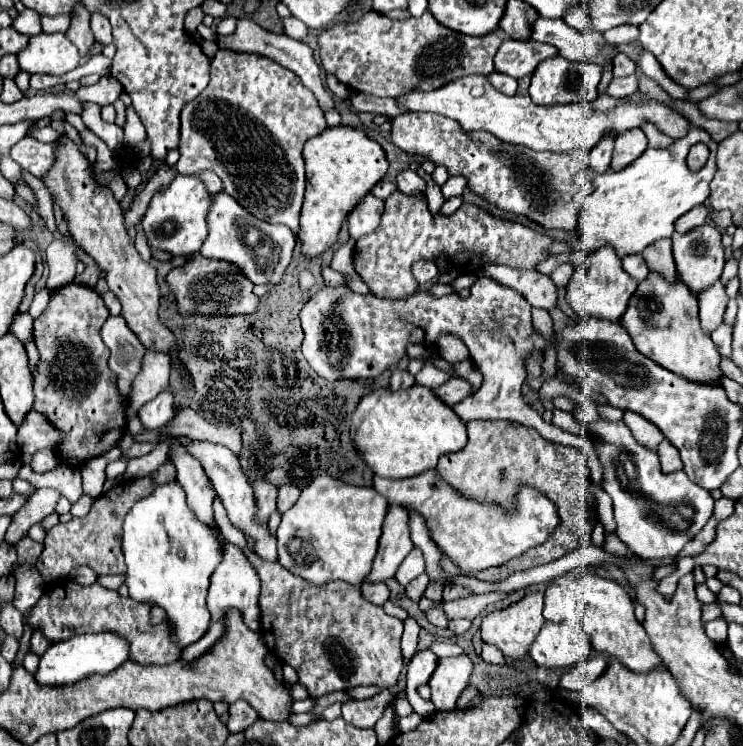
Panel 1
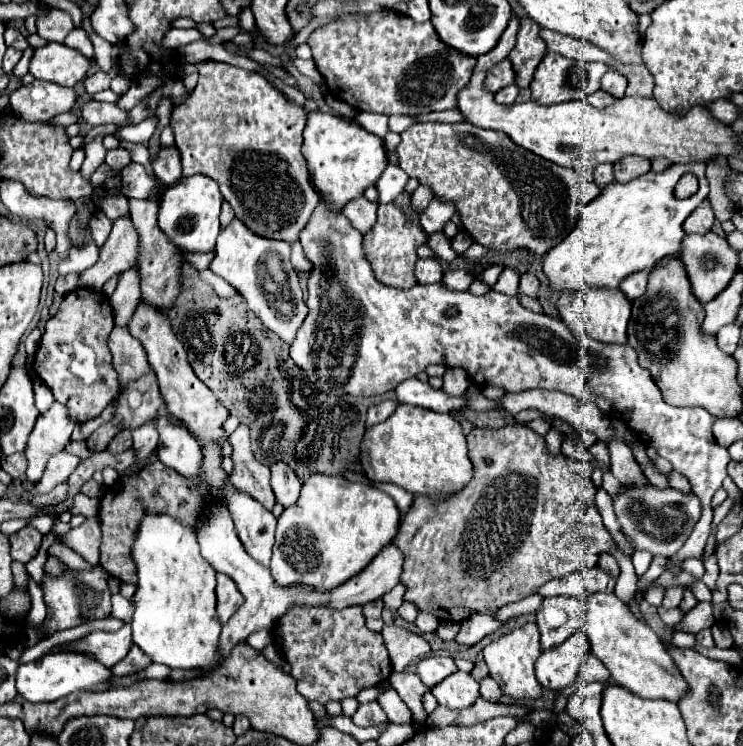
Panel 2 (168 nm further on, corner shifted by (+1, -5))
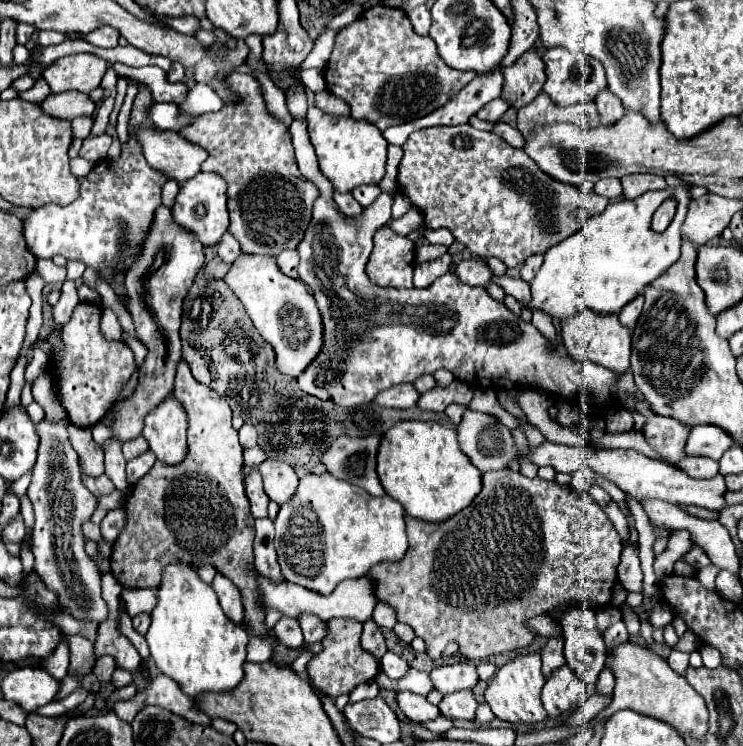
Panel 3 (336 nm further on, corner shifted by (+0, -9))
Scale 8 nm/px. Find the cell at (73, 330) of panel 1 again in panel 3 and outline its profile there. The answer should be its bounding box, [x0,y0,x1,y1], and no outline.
[57,303,133,427]

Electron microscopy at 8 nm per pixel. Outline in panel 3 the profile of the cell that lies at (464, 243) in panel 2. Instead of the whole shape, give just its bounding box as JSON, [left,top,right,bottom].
[413,253,451,289]

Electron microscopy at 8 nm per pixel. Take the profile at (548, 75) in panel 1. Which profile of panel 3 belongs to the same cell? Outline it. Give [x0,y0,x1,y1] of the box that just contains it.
[543,47,607,105]

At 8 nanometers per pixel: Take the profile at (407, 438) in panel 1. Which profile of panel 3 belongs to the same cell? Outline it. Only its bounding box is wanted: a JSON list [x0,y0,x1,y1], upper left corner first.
[377,421,483,523]

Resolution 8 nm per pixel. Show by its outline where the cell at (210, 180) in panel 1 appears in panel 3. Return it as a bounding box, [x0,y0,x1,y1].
[219,233,241,265]

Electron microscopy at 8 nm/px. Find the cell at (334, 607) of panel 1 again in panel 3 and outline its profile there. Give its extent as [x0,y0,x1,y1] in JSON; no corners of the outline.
[307,619,379,699]

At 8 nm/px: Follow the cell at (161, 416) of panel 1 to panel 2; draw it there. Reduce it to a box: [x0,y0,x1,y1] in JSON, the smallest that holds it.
[132,421,158,463]

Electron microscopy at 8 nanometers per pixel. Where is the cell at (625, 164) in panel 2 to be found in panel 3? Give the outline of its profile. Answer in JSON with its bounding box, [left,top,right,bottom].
[621,175,667,199]

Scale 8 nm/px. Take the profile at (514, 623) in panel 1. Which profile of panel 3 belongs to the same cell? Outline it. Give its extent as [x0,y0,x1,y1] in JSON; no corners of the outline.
[485,653,547,725]

